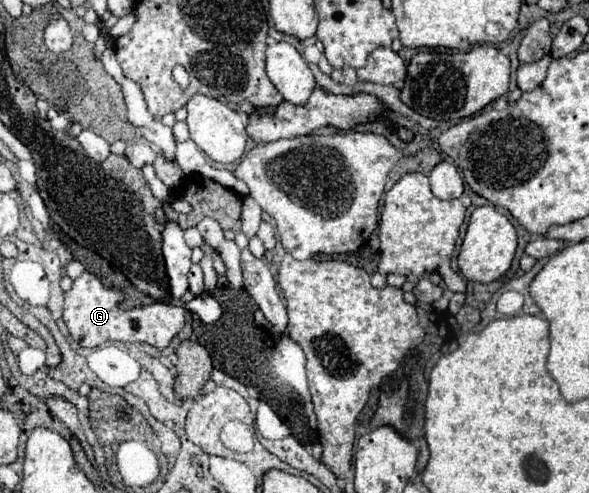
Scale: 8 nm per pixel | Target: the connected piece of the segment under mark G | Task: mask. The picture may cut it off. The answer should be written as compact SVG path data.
M84 272L74 280L72 290L64 294L64 322L70 330L70 336L84 348L96 348L104 342L146 342L160 350L168 348L172 338L184 328L186 310L176 304L150 304L144 308L124 310L120 304L124 294L118 288L108 288L90 272Z

